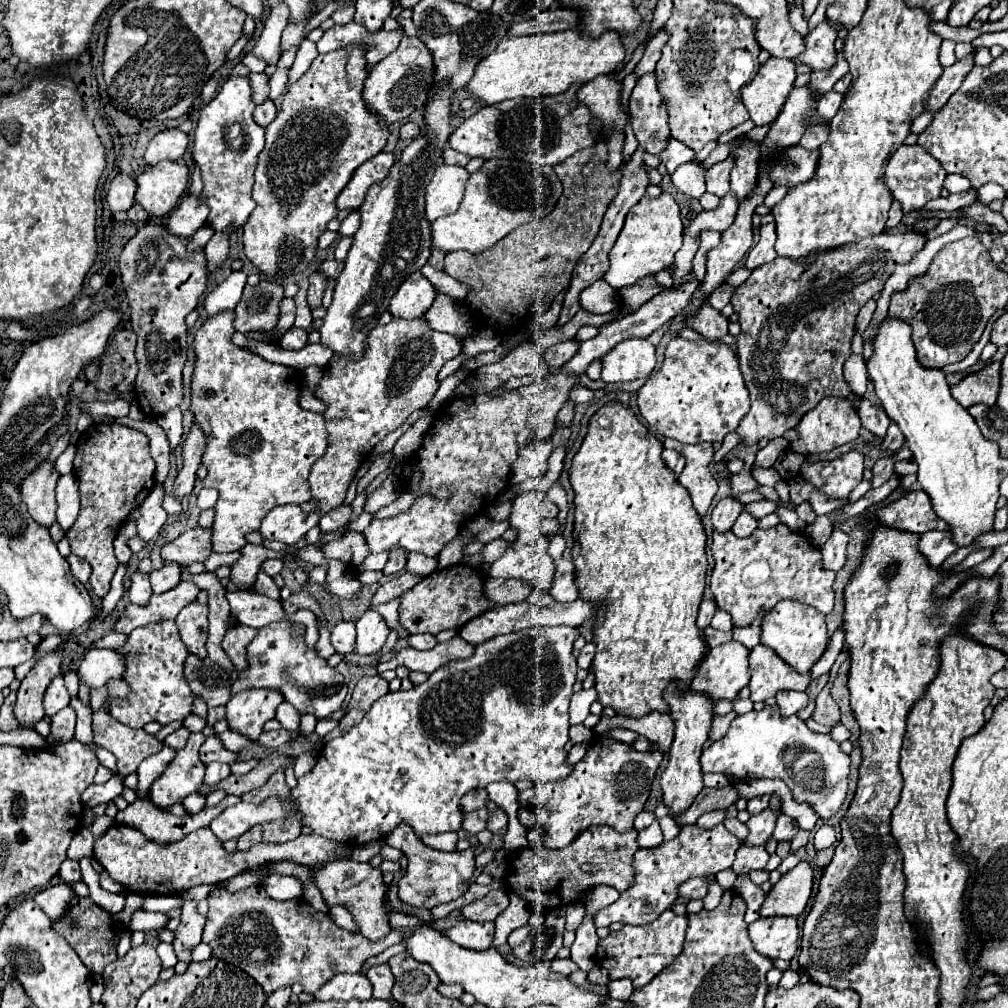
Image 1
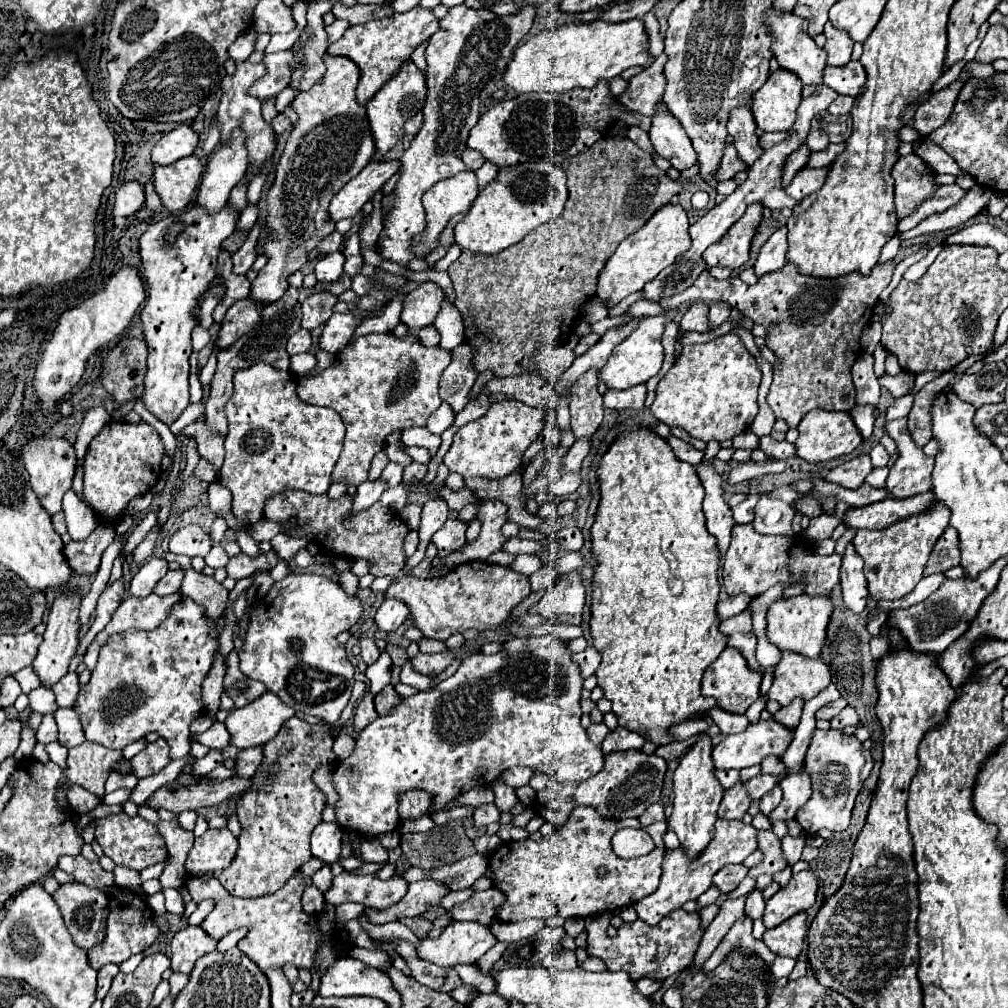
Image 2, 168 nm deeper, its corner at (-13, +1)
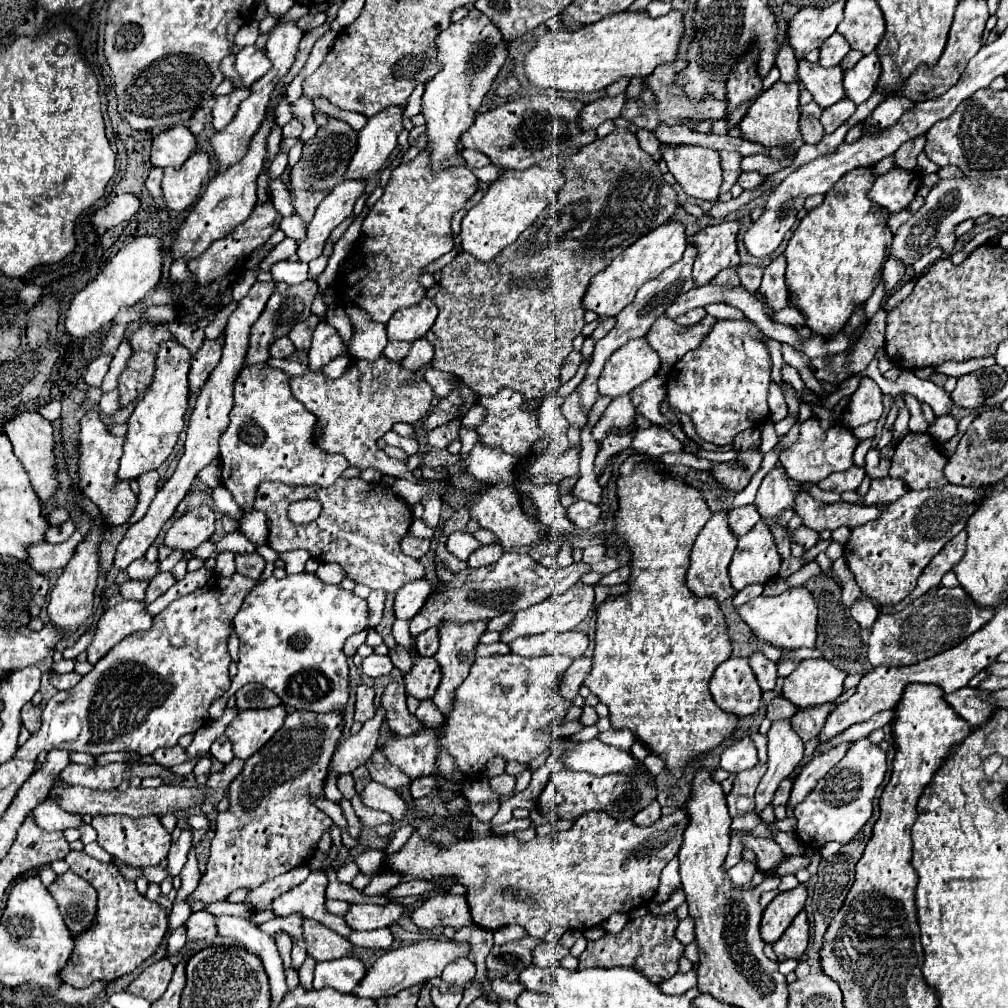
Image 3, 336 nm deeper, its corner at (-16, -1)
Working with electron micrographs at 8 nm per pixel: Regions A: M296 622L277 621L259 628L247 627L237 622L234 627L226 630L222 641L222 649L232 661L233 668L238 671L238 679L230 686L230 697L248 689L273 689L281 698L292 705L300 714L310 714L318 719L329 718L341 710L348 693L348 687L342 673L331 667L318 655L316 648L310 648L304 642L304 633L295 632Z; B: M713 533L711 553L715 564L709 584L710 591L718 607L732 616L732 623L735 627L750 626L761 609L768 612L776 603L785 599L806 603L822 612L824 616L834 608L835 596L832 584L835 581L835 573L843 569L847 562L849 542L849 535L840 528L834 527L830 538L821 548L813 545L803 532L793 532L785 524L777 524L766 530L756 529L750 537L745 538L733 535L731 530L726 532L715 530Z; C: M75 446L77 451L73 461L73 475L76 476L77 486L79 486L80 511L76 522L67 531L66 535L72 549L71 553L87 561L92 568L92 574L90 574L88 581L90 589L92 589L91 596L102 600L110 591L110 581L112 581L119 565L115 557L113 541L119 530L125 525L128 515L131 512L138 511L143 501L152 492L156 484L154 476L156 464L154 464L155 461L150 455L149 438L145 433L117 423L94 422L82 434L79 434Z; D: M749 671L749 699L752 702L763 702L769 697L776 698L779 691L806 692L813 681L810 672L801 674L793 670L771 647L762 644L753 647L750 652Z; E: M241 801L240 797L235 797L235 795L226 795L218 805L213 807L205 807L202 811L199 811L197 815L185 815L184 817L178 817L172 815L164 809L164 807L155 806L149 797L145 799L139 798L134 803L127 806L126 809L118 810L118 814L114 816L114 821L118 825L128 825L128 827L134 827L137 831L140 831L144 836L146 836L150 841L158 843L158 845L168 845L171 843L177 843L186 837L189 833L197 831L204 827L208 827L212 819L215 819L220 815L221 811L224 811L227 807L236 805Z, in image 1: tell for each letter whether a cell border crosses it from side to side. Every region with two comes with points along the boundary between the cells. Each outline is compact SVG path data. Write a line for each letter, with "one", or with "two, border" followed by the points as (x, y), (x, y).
A: two, border (257, 628), (255, 634), (244, 647), (246, 663), (238, 672)
B: two, border (820, 548), (820, 564), (834, 574)
C: one
D: one
E: one

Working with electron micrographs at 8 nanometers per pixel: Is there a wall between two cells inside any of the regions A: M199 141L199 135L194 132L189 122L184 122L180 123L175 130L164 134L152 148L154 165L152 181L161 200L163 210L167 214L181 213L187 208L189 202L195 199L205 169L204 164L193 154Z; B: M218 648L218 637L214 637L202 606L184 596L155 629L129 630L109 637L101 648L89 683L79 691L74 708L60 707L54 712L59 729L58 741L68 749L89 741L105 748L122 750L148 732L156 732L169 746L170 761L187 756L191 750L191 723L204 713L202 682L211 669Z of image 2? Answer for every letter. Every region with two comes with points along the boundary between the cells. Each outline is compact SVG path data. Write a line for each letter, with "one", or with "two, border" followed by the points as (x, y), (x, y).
A: two, border (193, 155), (180, 157), (168, 164), (154, 165)
B: two, border (74, 708), (80, 718), (81, 728), (84, 731), (84, 738), (86, 740)

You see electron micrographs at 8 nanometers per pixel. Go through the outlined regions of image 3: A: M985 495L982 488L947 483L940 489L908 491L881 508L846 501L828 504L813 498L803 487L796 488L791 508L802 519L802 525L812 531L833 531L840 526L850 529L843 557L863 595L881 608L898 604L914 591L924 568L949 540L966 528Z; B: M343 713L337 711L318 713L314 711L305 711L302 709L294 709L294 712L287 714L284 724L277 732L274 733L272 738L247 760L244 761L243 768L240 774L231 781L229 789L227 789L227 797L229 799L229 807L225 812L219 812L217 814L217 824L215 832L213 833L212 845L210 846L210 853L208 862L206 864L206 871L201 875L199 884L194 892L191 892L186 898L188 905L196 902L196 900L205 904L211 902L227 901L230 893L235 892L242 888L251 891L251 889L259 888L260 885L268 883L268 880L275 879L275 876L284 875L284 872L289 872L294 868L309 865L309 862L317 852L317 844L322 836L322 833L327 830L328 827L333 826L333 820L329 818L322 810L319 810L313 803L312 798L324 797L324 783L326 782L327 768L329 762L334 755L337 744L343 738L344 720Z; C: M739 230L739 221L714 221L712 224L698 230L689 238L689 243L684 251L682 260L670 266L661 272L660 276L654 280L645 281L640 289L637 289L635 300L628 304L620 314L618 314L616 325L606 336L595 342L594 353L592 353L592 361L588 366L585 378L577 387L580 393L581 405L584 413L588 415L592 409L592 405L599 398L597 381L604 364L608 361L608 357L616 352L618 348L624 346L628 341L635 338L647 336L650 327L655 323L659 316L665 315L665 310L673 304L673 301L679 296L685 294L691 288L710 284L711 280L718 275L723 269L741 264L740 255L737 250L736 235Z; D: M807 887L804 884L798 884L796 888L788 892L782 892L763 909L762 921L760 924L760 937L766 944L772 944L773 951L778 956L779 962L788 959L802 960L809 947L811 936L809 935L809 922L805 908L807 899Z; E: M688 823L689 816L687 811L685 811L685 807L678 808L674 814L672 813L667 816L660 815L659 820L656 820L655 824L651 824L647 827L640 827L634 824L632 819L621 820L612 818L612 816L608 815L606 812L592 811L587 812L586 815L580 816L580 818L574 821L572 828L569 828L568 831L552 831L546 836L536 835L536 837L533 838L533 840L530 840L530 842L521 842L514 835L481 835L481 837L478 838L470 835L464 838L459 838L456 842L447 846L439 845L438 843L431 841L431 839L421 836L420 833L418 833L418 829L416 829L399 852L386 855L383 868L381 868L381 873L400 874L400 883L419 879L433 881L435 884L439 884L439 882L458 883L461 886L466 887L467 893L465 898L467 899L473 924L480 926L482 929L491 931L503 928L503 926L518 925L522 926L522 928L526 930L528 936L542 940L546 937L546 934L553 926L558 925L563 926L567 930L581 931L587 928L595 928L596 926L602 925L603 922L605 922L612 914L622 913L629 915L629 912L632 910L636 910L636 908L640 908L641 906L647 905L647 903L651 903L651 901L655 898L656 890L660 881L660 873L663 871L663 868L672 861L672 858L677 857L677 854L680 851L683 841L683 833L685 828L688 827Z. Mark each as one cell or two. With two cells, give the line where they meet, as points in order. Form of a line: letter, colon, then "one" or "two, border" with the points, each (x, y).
A: two, border (882, 508), (881, 514), (876, 519), (850, 529)
B: one
C: two, border (689, 243), (696, 251), (691, 265), (691, 275), (694, 284)
D: two, border (803, 909), (787, 927), (772, 944)
E: one

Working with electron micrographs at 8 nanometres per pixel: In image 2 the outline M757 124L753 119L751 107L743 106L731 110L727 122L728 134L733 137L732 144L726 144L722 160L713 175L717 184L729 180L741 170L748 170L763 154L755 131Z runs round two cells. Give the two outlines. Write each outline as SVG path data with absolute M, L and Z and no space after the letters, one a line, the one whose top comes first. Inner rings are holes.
M743 106L731 110L727 122L728 134L733 137L732 144L737 149L739 158L745 164L747 170L753 166L764 152L755 133L757 128L751 107Z
M726 144L718 170L713 175L714 182L717 184L725 182L725 180L729 180L741 170L744 171L747 169L743 161L739 158L737 149L733 144Z

